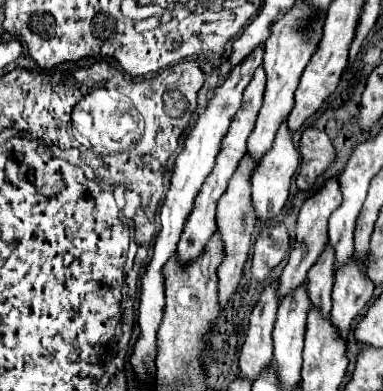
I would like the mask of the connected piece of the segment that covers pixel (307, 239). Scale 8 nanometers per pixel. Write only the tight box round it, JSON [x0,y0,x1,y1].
[277,178,343,298]

